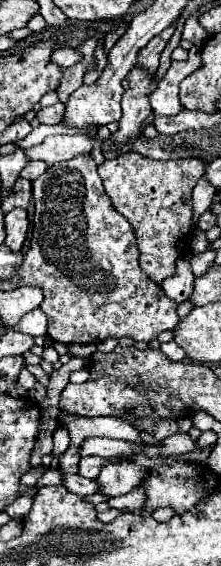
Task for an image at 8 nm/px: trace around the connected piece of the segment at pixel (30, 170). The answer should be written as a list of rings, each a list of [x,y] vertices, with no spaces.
[[[30,161],[22,171],[20,171],[20,177],[24,177],[24,179],[34,179],[34,177],[38,177],[38,175],[42,175],[44,171],[48,169],[48,165],[44,163],[44,161]]]

